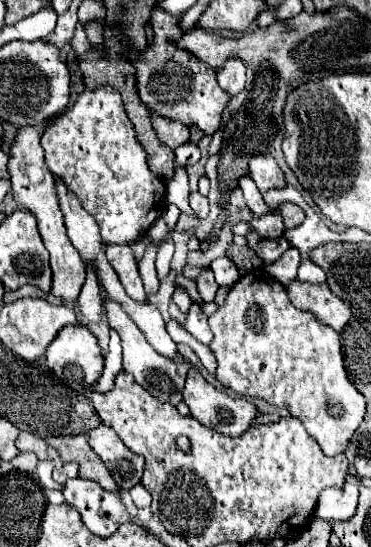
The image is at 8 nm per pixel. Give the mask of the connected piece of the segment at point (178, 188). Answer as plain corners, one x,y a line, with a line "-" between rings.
175,166
173,178
167,182
167,202
175,204
181,212
193,216
189,208
189,174
185,166

